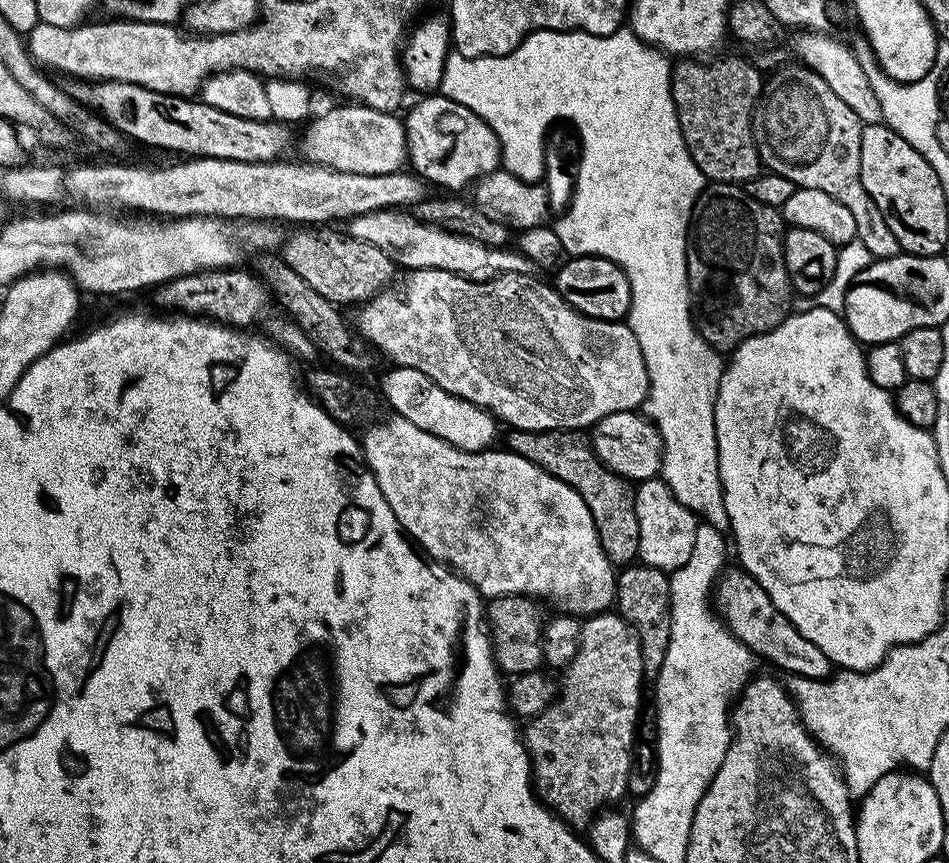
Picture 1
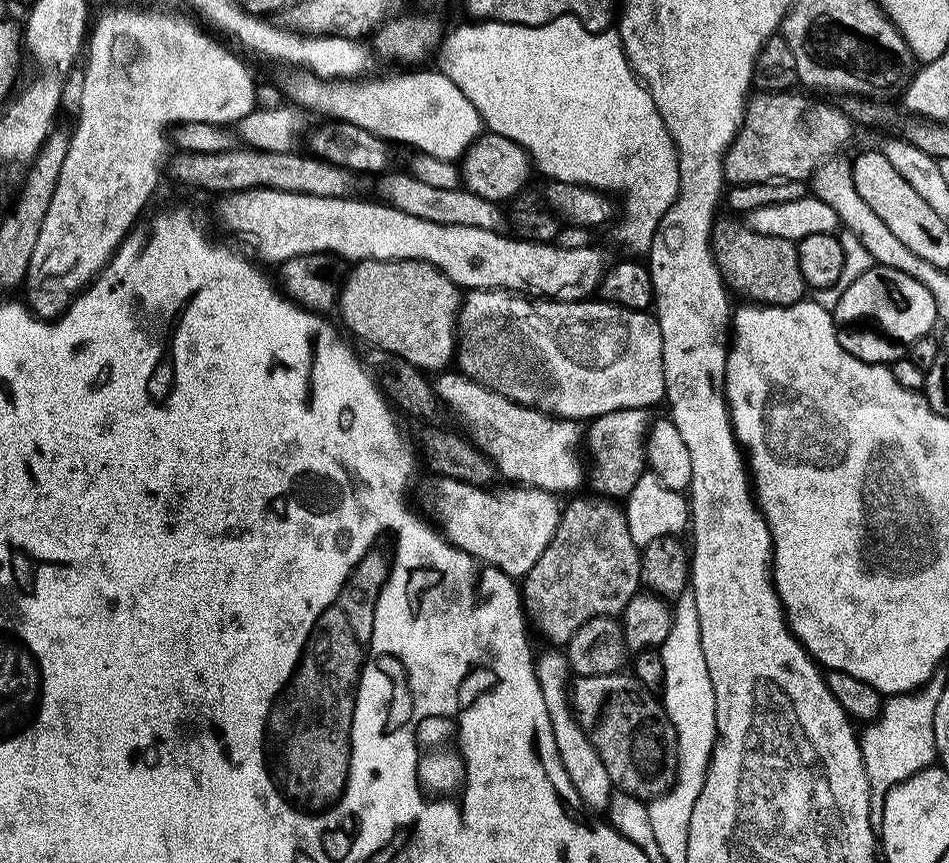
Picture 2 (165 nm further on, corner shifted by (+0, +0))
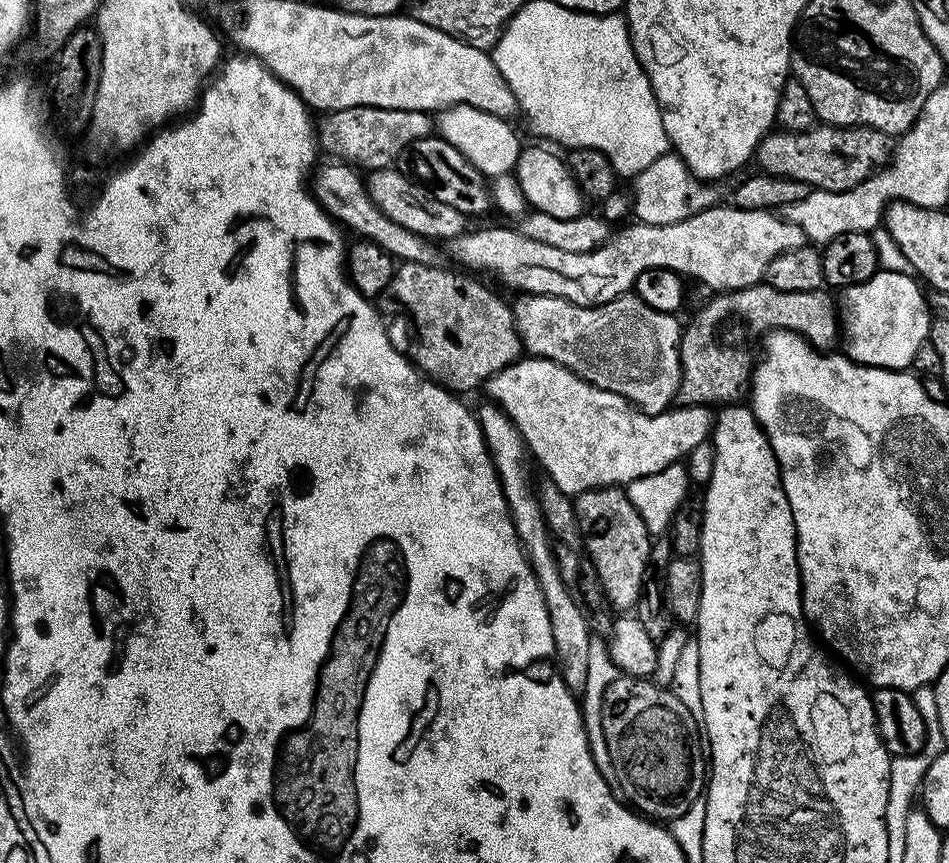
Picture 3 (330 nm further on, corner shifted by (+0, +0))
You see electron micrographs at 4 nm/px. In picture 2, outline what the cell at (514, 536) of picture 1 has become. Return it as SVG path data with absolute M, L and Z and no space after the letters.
M441 479L436 488L436 516L440 519L439 531L455 548L475 557L483 564L493 564L498 570L513 578L523 578L542 558L542 550L550 546L560 524L562 504L553 493L541 488L508 486L505 492L494 492L491 487L468 485L464 481Z

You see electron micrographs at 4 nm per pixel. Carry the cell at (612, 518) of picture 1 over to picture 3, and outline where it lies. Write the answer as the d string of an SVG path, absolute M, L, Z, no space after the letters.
M766 282L749 288L739 288L733 292L717 291L713 300L708 300L700 308L700 313L689 324L683 325L680 334L680 385L676 391L675 403L681 408L697 406L727 406L743 401L750 392L750 381L754 367L752 343L772 331L773 328L785 328L797 332L814 348L828 350L838 340L838 304L833 293L828 290L798 290L787 292L778 290Z

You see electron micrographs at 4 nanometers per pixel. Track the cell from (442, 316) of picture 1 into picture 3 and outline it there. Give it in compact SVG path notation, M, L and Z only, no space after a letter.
M524 294L519 297L520 301L512 304L512 317L516 323L516 329L520 335L520 343L523 351L528 356L541 356L547 360L558 362L562 366L566 366L566 370L570 370L578 378L585 380L587 383L600 387L602 390L612 391L637 408L643 408L645 412L658 413L668 411L670 405L676 399L676 391L680 385L680 334L682 331L681 321L676 321L677 317L671 312L659 312L650 306L646 306L646 302L642 302L635 294L625 294L619 296L616 300L611 300L605 304L596 304L593 308L587 308L581 304L575 304L569 300L563 300L557 296L534 296Z

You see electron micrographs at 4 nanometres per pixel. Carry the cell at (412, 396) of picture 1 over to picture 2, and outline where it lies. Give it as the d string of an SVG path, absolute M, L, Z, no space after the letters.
M456 370L439 373L434 387L440 403L452 407L464 419L471 442L496 465L497 473L505 476L508 482L561 494L576 489L583 478L585 481L586 470L575 450L582 442L582 428L577 421L562 420L528 408Z

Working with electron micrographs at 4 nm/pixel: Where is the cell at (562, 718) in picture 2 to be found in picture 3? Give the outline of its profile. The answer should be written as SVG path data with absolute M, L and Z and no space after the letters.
M484 402L474 415L484 435L488 452L492 456L492 464L496 473L500 475L500 485L508 503L508 514L512 518L512 525L516 537L524 548L524 556L528 559L530 570L534 570L534 578L538 578L538 586L542 590L542 598L546 602L546 610L550 620L550 634L554 636L555 663L560 670L560 676L566 686L573 690L583 689L586 682L587 662L589 661L590 629L588 619L574 606L574 598L570 598L570 590L566 590L566 582L562 582L560 567L556 561L554 540L548 537L546 514L539 505L536 497L537 485L532 482L532 474L528 470L529 453L524 446L522 434L497 404Z

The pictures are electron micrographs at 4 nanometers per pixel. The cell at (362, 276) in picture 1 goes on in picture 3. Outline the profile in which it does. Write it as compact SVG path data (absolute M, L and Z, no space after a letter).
M401 263L384 295L379 297L378 304L385 317L392 316L392 321L389 319L386 324L392 345L406 359L411 360L429 380L441 384L453 394L465 394L464 392L478 387L479 384L480 387L487 385L490 377L521 359L522 345L509 301L504 301L498 293L491 292L486 285L475 280L472 277L475 275L465 274L463 271L451 272L442 267L439 263Z

